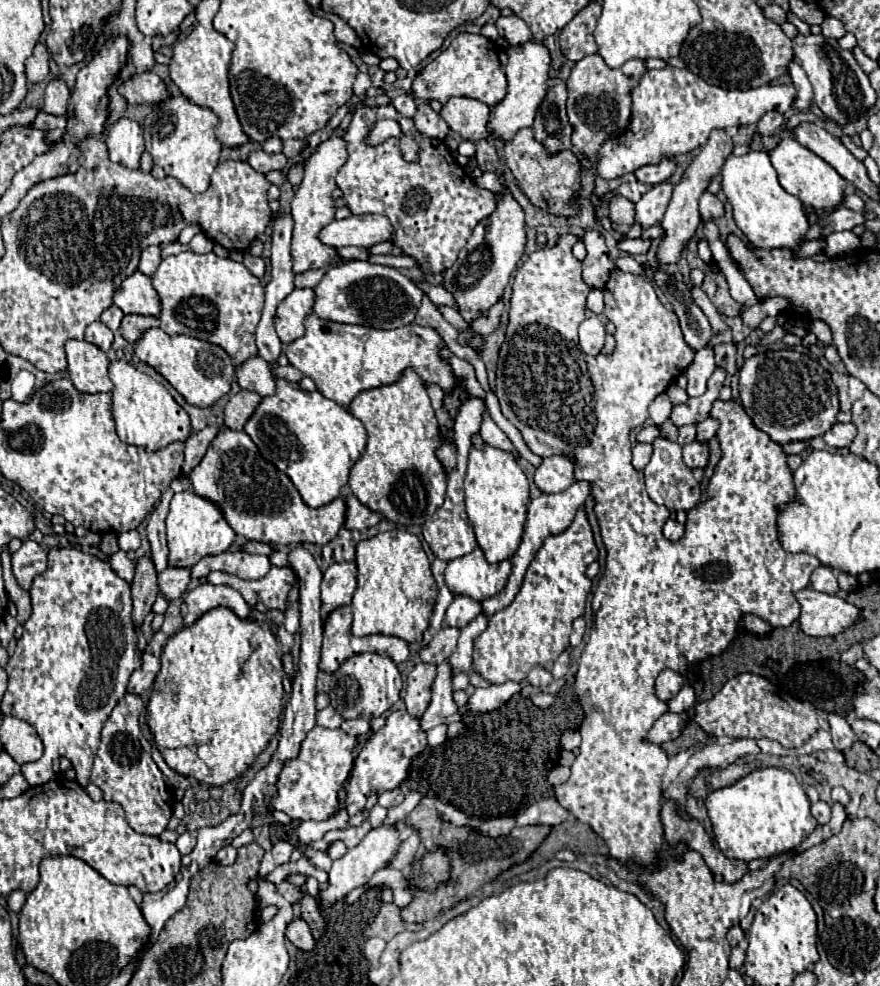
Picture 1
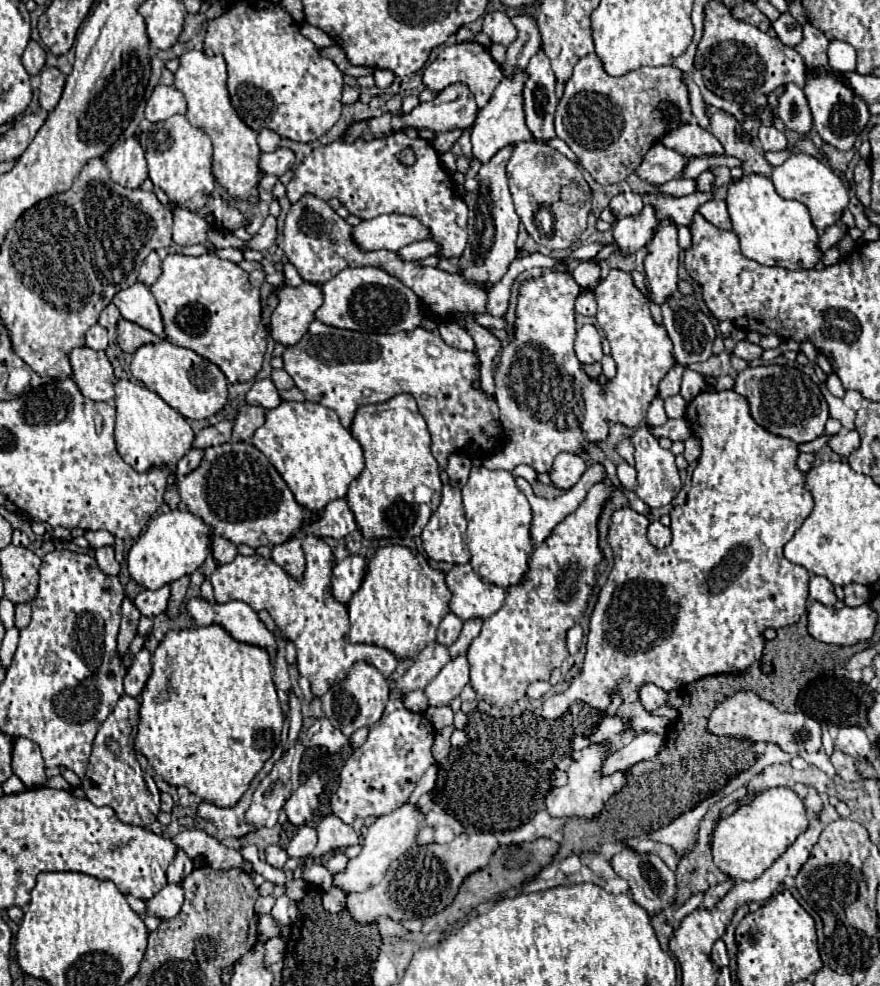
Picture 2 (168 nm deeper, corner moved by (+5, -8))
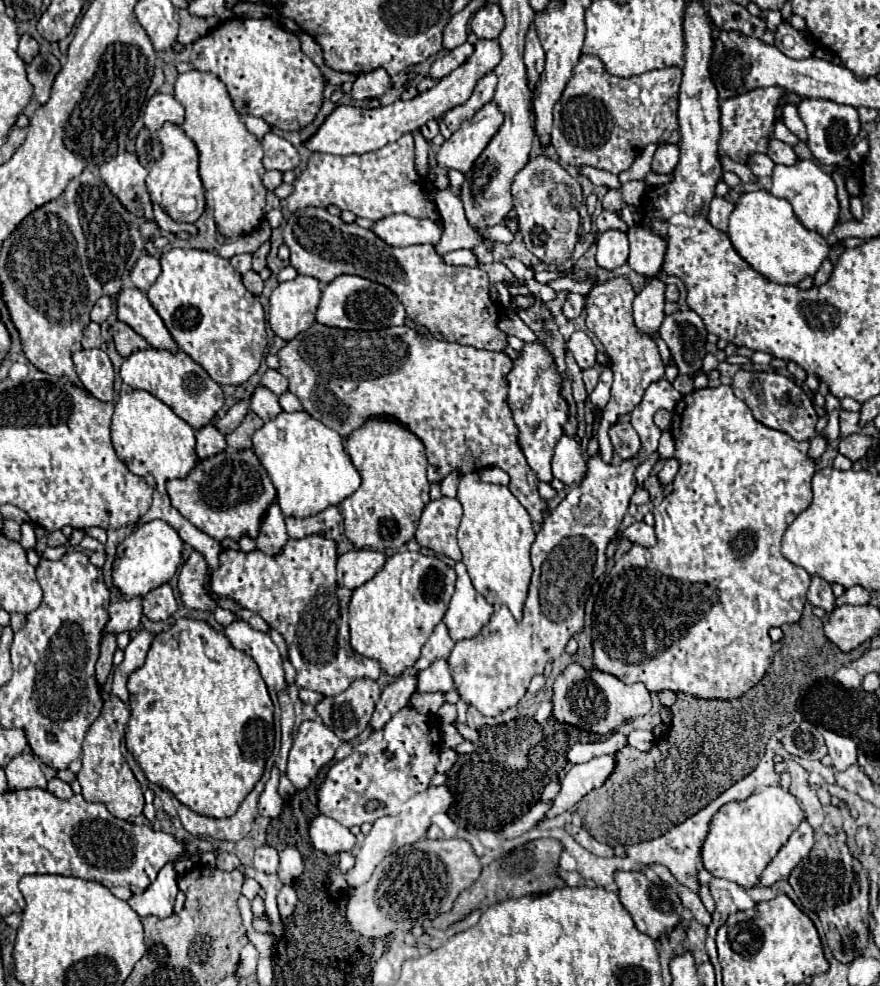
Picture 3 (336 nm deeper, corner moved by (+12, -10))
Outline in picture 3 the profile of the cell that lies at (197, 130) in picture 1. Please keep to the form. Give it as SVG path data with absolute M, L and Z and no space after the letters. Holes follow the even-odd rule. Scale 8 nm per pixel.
M166 122L156 132L144 128L136 138L136 154L140 164L148 170L146 186L152 202L160 204L162 210L176 222L196 222L204 212L204 186L198 174L198 148L178 124ZM182 198L194 198L194 206L178 204Z

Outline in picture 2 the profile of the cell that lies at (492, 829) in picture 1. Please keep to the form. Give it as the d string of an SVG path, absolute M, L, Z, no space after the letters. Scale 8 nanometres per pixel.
M463 832L447 844L427 844L427 846L413 844L403 856L391 862L387 874L377 886L365 892L347 894L347 910L359 924L373 924L379 920L379 916L403 922L415 916L427 918L437 912L443 912L457 896L457 890L463 884L463 880L469 874L487 868L497 846L499 844L495 836L483 832L479 834Z

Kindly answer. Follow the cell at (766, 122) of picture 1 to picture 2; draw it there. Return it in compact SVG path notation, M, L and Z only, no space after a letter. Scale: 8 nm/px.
M761 126L759 134L757 134L757 144L763 150L785 150L787 148L787 138L775 126Z

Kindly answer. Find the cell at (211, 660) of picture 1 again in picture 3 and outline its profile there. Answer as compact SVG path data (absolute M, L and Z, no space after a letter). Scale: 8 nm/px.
M180 618L180 620L176 620L176 624L170 630L156 634L156 638L154 638L154 642L148 650L146 664L130 676L128 690L130 690L130 714L132 716L130 716L130 722L128 722L126 748L138 760L138 764L142 766L146 778L152 784L158 784L158 786L170 790L182 804L186 804L188 808L192 808L198 814L212 816L212 818L232 816L238 810L240 802L246 798L246 794L260 780L260 776L264 772L266 758L272 754L272 748L274 748L274 704L270 700L268 688L266 688L266 684L260 676L260 670L258 670L256 662L248 654L244 654L242 650L236 650L222 632L216 632L206 622Z

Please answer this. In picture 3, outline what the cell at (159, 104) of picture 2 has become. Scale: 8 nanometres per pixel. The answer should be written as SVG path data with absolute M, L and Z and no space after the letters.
M154 94L144 110L144 126L148 130L158 130L164 122L182 124L184 122L184 108L172 94Z

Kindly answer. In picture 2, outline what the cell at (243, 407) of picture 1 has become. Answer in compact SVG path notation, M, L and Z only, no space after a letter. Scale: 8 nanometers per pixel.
M245 404L245 406L239 410L237 418L235 418L233 440L237 440L237 442L251 442L251 436L255 434L255 430L257 430L259 426L263 426L265 414L267 414L265 408Z

